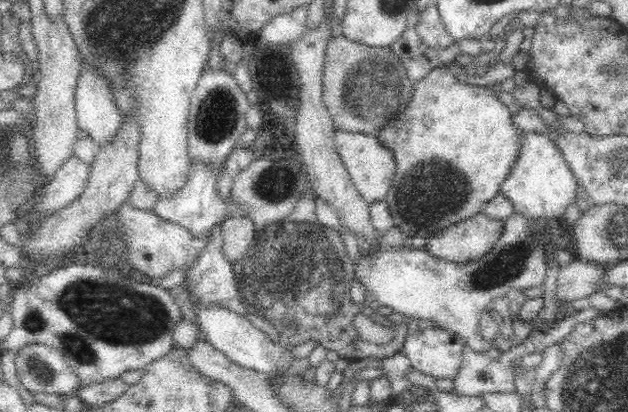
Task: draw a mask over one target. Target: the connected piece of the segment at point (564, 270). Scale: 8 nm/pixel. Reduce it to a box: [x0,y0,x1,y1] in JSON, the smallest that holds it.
[555,260,604,303]

